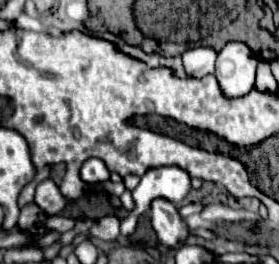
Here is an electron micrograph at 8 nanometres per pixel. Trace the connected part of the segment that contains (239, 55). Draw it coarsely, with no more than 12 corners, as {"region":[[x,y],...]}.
{"region":[[227,43],[215,77],[227,97],[255,87],[257,55]]}

